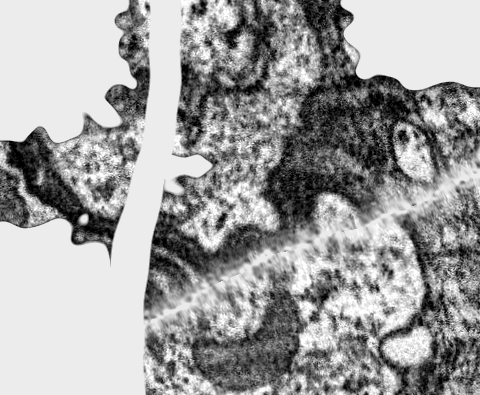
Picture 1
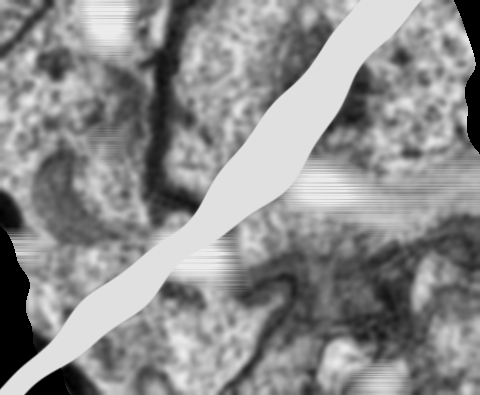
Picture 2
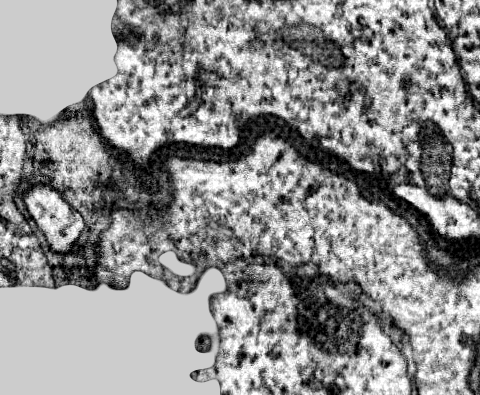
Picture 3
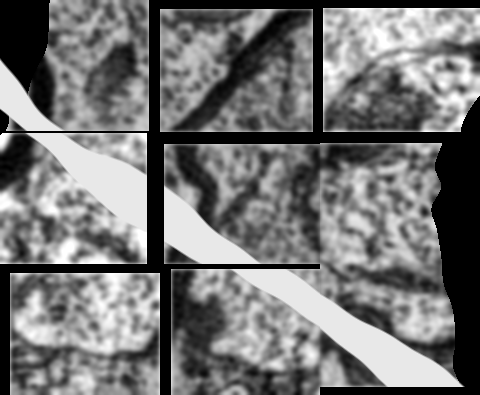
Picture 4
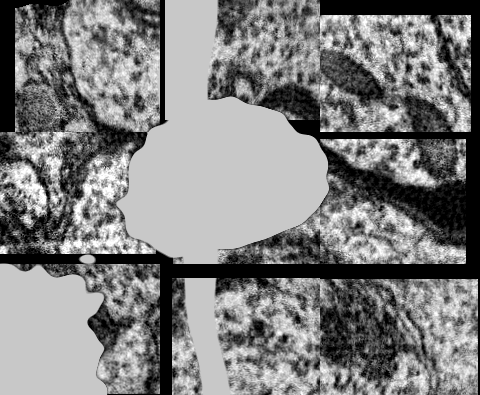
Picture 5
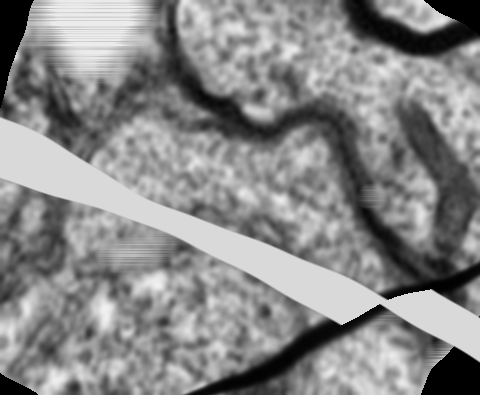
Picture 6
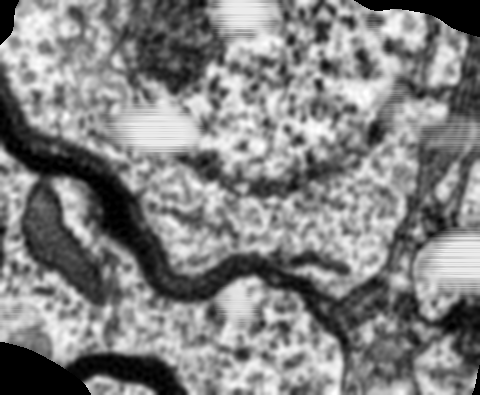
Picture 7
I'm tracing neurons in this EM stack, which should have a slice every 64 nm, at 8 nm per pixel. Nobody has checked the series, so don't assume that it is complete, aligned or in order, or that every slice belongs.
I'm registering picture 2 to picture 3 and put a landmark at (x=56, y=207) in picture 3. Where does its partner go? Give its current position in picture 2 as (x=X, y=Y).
(x=326, y=371)

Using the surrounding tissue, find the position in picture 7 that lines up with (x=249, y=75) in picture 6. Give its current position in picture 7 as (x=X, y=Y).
(x=261, y=311)

